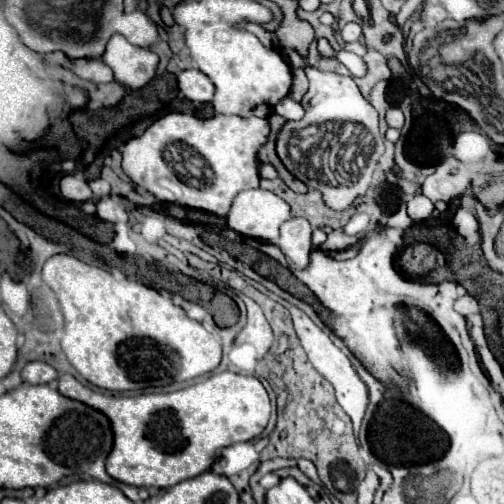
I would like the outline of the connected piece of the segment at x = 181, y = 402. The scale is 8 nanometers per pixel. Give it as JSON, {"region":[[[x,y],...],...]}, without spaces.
{"region":[[[218,372],[206,380],[170,394],[114,396],[80,384],[72,374],[58,378],[58,390],[80,400],[112,420],[114,448],[108,456],[108,474],[130,486],[168,488],[212,468],[212,460],[234,442],[254,440],[268,424],[270,398],[254,376]]]}

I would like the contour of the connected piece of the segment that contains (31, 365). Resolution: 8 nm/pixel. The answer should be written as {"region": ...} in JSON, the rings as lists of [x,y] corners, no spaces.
{"region":[[[28,362],[22,368],[22,378],[30,384],[48,384],[58,378],[58,372],[46,362]]]}

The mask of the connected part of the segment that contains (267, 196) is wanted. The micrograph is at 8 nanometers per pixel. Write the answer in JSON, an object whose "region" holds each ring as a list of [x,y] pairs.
{"region":[[[254,188],[244,190],[234,198],[228,214],[228,226],[244,236],[276,242],[278,230],[288,218],[290,206],[280,196]]]}

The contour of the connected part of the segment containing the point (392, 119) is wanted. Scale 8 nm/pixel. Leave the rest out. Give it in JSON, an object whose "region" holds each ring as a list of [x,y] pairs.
{"region":[[[390,108],[390,110],[386,112],[386,122],[388,122],[390,128],[402,128],[402,124],[404,124],[404,114],[402,114],[402,110],[400,110],[400,108]]]}

